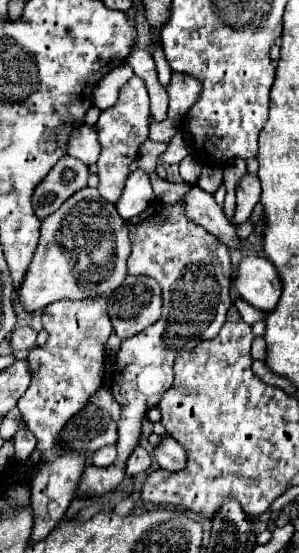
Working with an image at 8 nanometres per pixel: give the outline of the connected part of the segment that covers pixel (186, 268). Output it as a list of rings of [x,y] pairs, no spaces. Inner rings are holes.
[[[182,199],[170,207],[154,201],[144,213],[128,221],[132,253],[128,259],[130,275],[148,275],[162,287],[162,317],[142,333],[122,341],[116,353],[112,395],[122,405],[118,423],[118,459],[114,465],[96,469],[88,465],[80,477],[76,497],[100,497],[114,491],[124,481],[128,455],[138,445],[140,423],[150,407],[156,407],[162,393],[172,387],[172,365],[178,353],[194,349],[198,341],[218,335],[226,323],[230,301],[230,263],[220,263],[220,247],[212,247],[212,235],[184,217]]]

